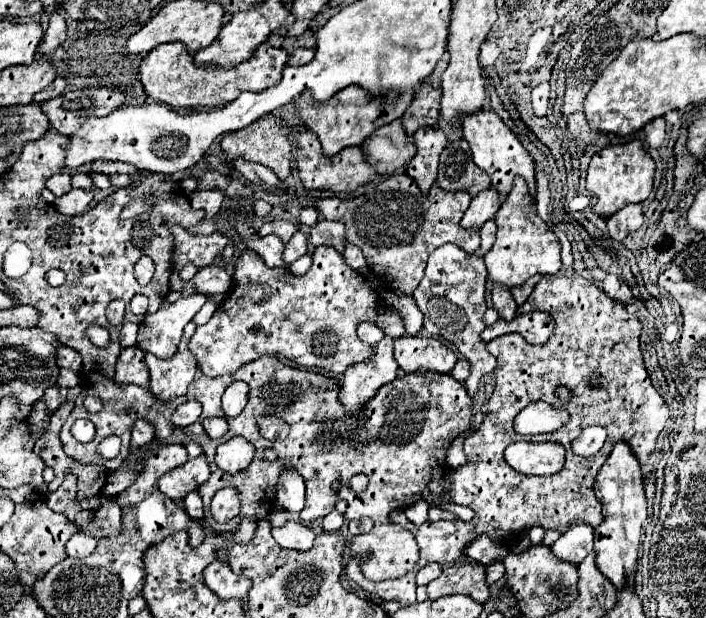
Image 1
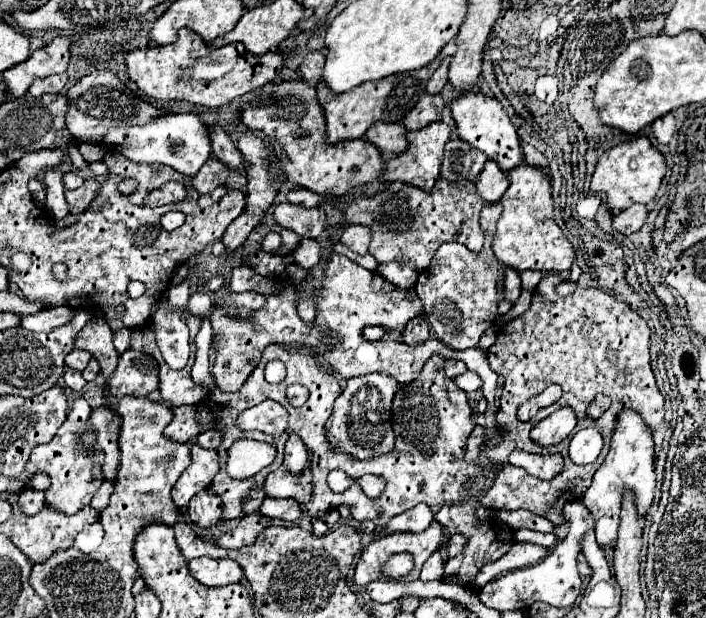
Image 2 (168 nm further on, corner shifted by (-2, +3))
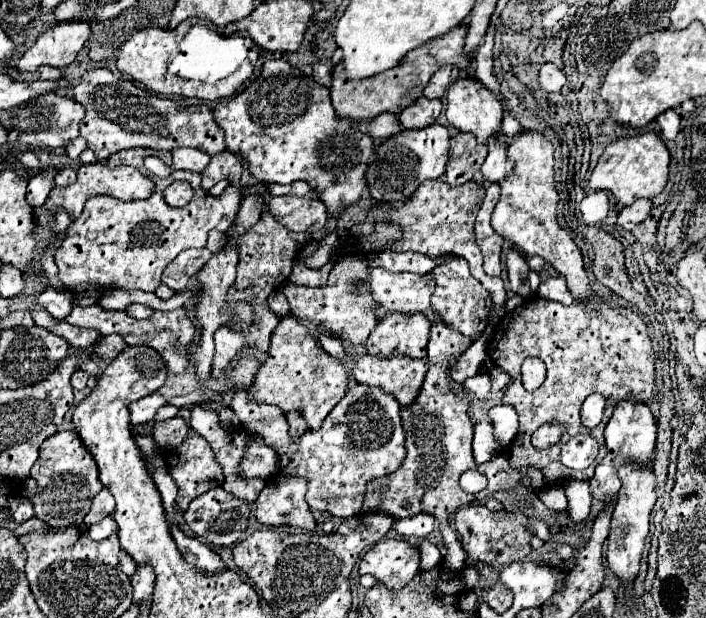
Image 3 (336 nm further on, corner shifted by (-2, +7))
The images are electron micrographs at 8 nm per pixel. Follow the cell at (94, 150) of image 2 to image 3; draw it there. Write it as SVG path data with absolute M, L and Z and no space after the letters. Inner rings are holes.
M78 137L78 139L74 139L74 141L66 147L66 153L68 153L68 157L70 157L70 159L78 159L78 157L80 157L80 153L82 153L86 147L88 147L86 139Z

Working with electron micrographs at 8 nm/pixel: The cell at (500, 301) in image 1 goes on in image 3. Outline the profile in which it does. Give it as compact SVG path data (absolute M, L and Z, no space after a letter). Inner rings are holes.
M510 251L506 255L506 271L510 279L510 289L520 297L530 297L530 285L528 285L528 265L518 251Z

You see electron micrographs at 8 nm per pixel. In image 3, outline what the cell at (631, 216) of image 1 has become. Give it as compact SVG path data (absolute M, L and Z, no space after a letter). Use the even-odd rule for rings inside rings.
M638 199L636 203L624 207L624 209L618 213L618 225L620 225L622 229L626 229L626 231L632 231L634 225L642 223L642 221L648 217L650 209L652 209L652 203L650 203L648 199Z

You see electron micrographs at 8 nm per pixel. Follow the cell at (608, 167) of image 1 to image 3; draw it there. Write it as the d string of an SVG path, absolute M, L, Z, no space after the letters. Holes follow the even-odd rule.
M654 131L636 135L636 137L618 139L610 143L600 155L598 165L594 167L590 177L590 187L610 191L616 203L620 207L626 207L636 199L642 199L642 197L654 199L658 193L662 193L668 181L668 165L670 165L668 149Z

